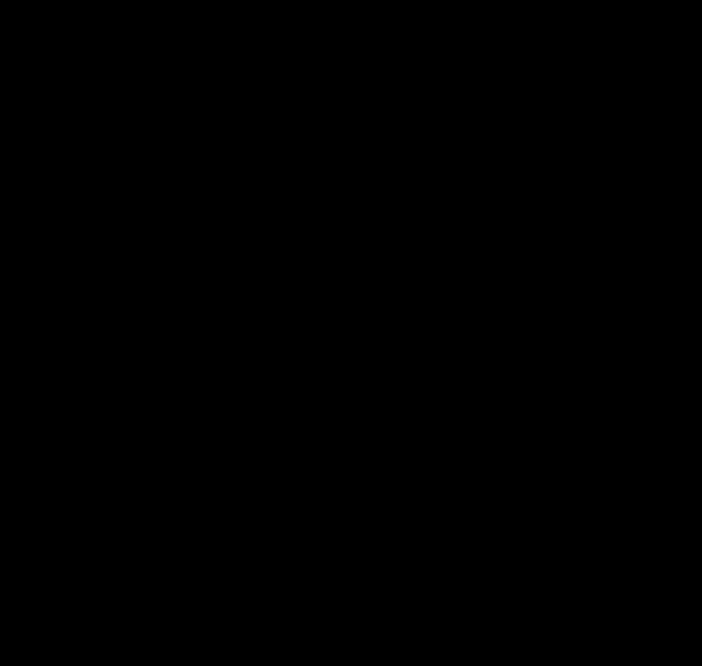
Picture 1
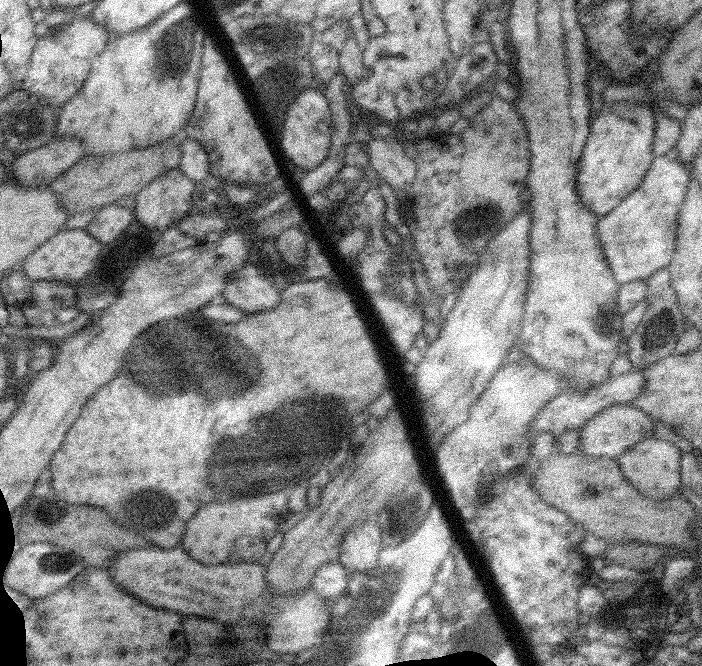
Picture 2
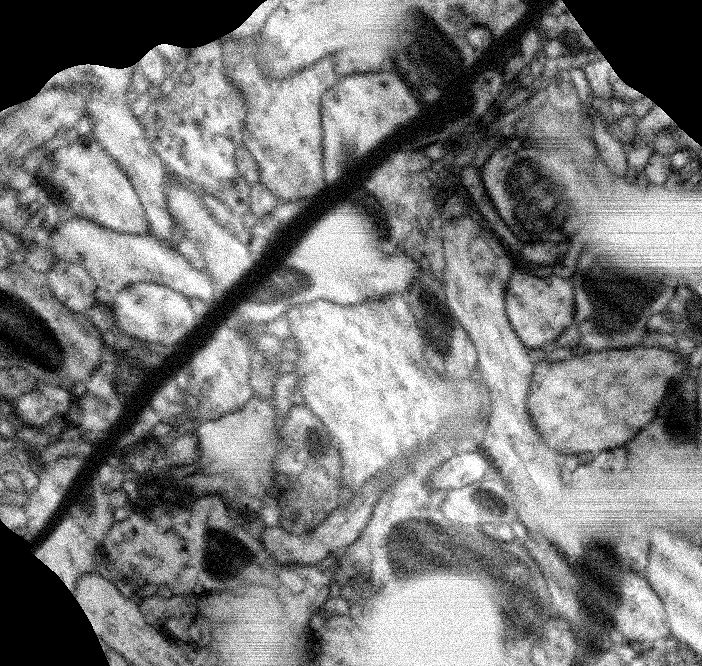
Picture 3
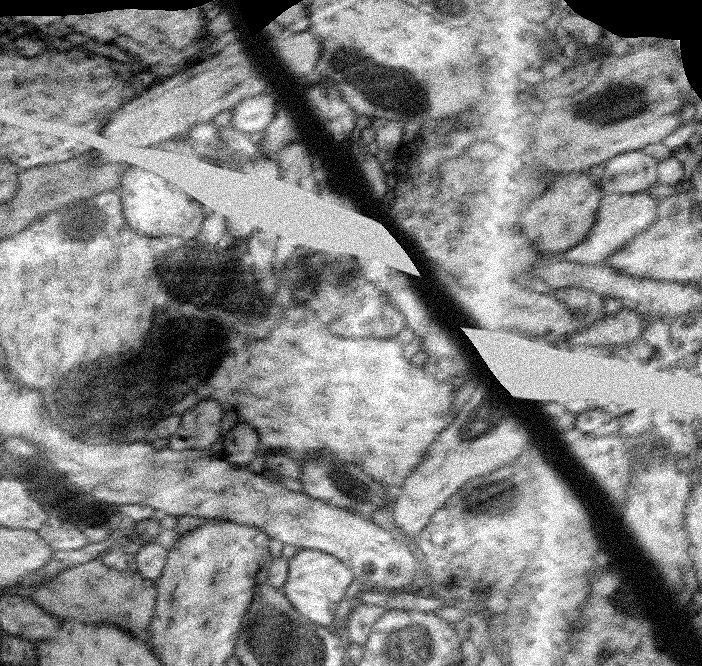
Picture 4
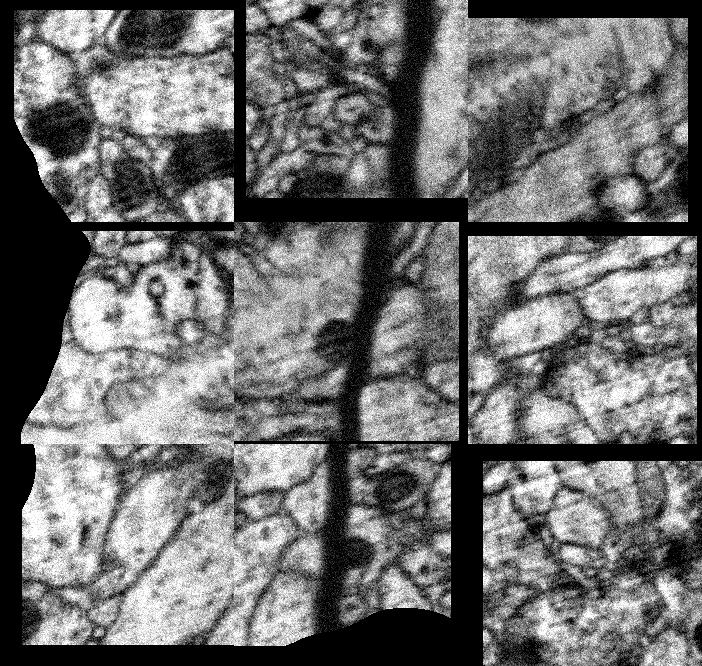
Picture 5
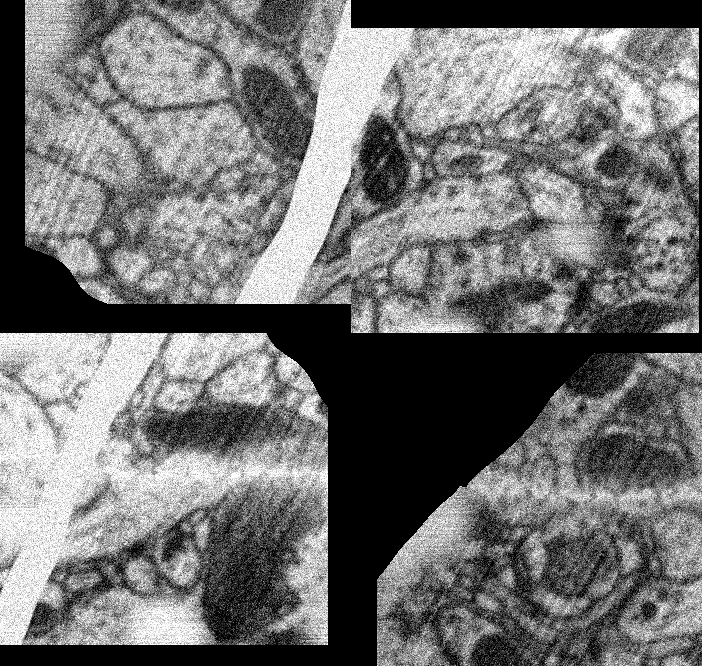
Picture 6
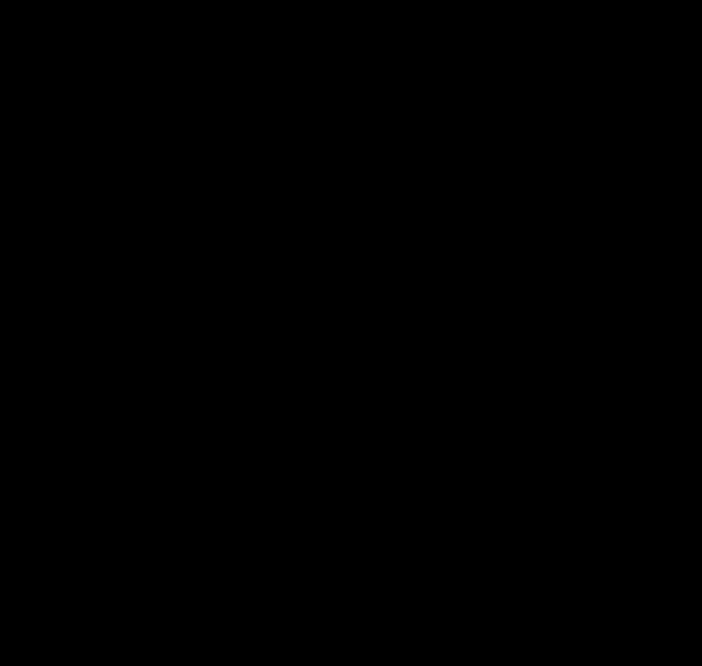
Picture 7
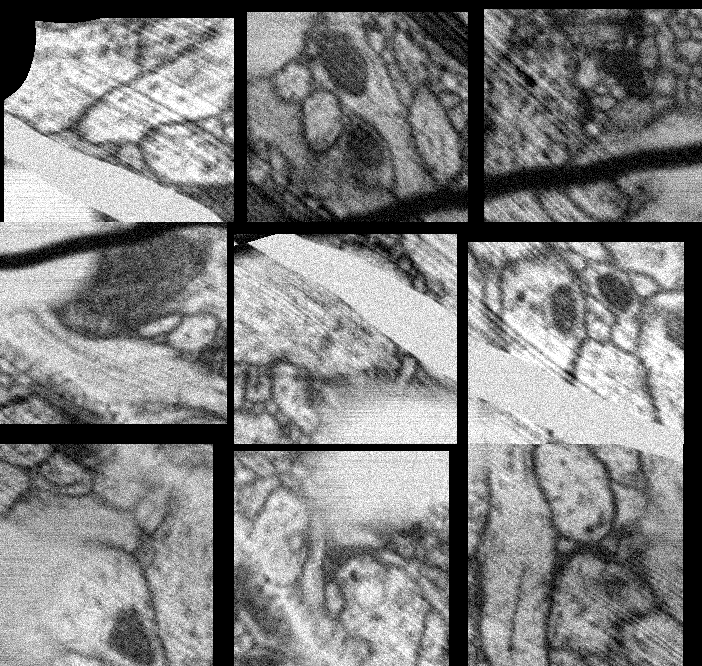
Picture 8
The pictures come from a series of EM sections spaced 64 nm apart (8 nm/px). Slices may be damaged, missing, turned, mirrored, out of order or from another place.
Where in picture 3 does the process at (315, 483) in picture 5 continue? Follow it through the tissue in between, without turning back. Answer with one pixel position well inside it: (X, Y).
(283, 136)

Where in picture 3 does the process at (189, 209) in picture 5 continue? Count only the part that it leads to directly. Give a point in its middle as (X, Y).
(539, 309)

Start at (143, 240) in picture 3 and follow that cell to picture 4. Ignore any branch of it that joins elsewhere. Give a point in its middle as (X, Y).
(622, 217)

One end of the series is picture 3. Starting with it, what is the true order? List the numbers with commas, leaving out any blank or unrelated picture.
3, 6, 4, 8, 2, 5

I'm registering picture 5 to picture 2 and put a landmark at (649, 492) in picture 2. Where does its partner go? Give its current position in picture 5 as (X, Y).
(595, 512)

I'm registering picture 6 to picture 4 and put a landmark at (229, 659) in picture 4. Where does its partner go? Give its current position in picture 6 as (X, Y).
(673, 432)

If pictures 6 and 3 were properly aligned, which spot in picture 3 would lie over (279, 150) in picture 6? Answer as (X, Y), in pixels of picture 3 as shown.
(273, 228)

